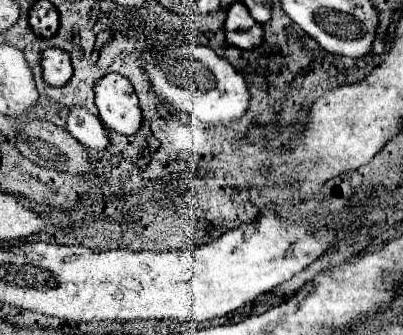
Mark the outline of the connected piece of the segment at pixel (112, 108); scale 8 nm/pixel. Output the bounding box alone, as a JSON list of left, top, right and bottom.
[95,72,141,134]

